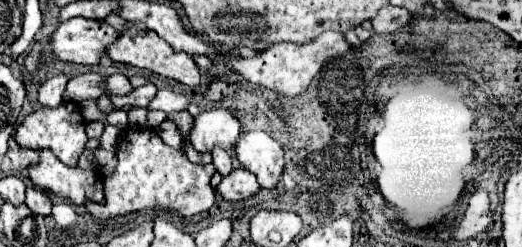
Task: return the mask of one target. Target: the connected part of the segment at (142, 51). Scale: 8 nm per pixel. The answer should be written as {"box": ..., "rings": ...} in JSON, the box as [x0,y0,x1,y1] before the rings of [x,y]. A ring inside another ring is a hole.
{"box":[108,30,200,88],"rings":[[[126,30],[110,48],[108,48],[108,56],[114,62],[122,62],[122,64],[130,64],[130,66],[138,66],[144,70],[150,70],[154,74],[172,78],[180,84],[186,84],[190,88],[200,84],[200,70],[196,66],[194,60],[190,60],[190,56],[182,56],[180,52],[174,52],[170,48],[170,44],[166,44],[166,40],[162,40],[156,32],[146,32],[146,34],[136,34],[136,30]]]}

